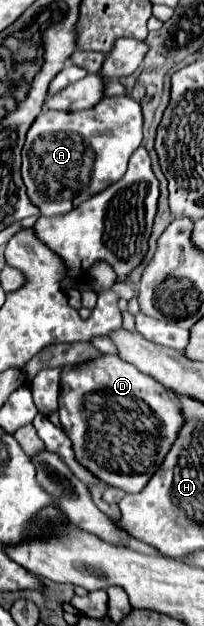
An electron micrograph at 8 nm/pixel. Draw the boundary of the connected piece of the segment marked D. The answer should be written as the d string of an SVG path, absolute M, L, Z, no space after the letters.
M102 355L98 357L96 361L92 363L86 363L86 365L80 365L80 367L64 367L62 371L62 387L66 387L60 395L60 423L62 423L62 431L68 435L68 439L72 441L72 447L74 447L74 455L76 455L76 461L88 469L92 475L96 475L106 487L118 487L118 489L124 489L126 493L140 493L146 483L150 481L150 477L158 471L158 467L162 465L166 453L170 451L170 445L174 445L174 441L178 439L178 429L182 429L182 421L186 421L182 417L182 407L180 407L180 399L174 391L166 389L164 385L160 385L158 381L154 381L150 375L144 375L140 373L134 365L122 361L118 355Z

